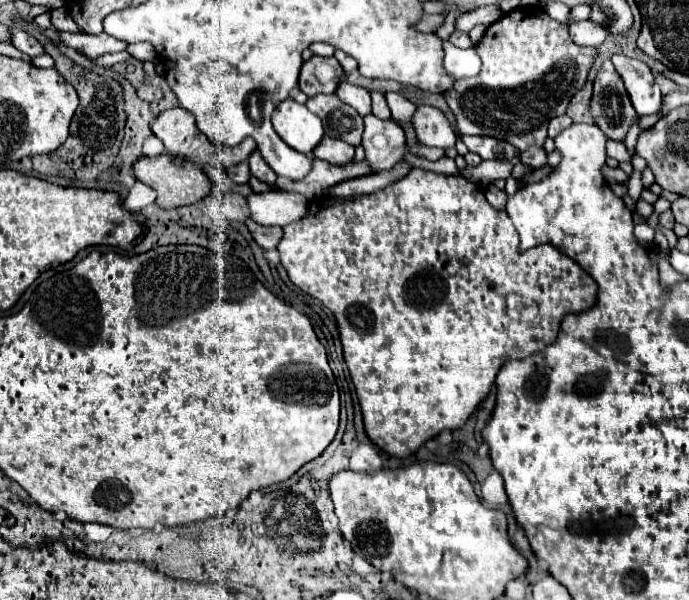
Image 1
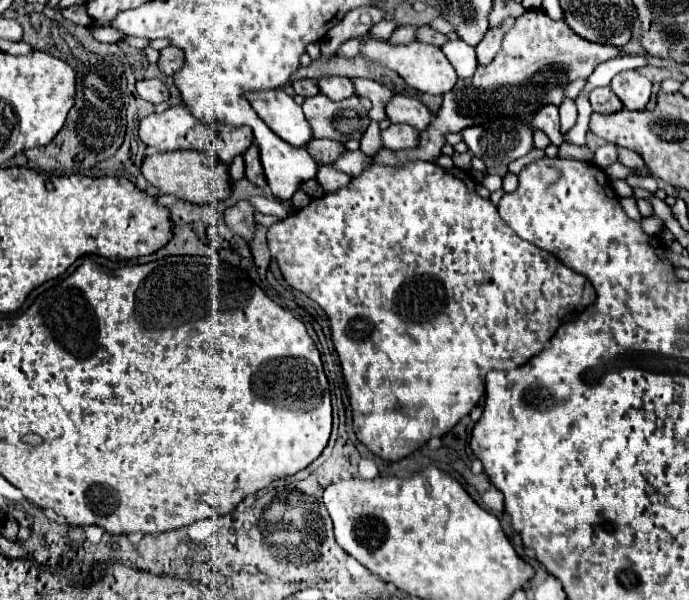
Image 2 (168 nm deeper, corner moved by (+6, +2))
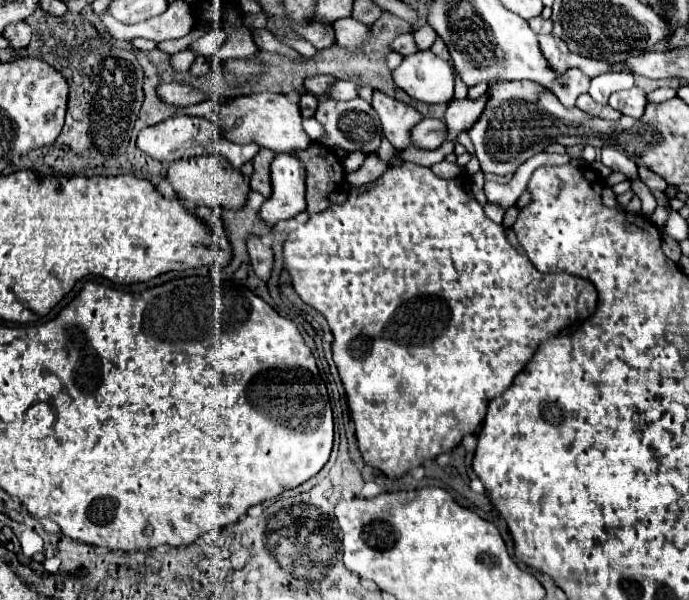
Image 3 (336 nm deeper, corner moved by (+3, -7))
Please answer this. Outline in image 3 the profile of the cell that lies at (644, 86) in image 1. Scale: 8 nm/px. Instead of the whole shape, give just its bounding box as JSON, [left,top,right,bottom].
[610,87,646,117]

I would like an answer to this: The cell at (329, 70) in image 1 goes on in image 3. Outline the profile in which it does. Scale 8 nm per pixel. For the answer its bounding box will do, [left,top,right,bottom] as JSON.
[298,93,318,117]

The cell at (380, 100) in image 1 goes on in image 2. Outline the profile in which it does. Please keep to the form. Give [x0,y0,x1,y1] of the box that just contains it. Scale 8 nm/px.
[361,120,381,156]

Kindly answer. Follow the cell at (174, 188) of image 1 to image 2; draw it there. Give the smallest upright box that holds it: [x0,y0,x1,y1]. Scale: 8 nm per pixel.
[141,150,231,204]

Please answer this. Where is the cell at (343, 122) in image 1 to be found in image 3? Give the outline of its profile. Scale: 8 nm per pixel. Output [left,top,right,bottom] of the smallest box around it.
[316,97,382,153]

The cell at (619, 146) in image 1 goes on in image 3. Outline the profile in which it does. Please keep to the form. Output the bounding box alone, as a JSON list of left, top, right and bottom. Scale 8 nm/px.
[638,167,668,191]

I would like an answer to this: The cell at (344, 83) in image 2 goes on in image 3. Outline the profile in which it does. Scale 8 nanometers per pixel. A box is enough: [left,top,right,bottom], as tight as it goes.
[304,75,334,97]

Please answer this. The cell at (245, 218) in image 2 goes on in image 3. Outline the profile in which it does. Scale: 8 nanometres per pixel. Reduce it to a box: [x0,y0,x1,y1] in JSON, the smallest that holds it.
[248,237,274,281]

